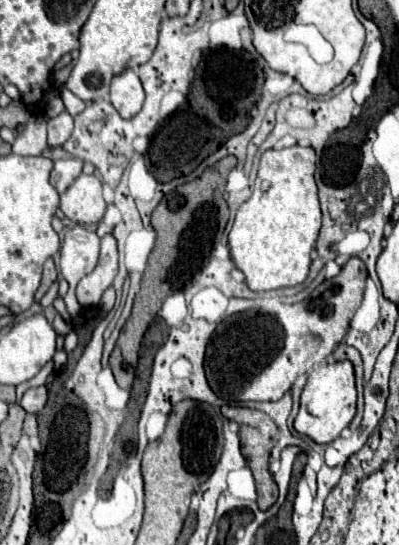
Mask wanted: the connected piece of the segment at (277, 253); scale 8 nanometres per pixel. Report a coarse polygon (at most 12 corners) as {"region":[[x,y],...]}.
{"region":[[267,150],[235,214],[251,290],[301,284],[321,230],[315,150]]}

